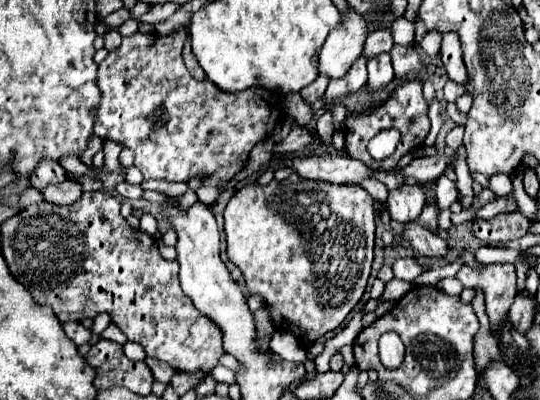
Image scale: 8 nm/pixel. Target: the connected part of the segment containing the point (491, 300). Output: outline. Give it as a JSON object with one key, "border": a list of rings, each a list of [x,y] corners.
{"border":[[[489,264],[481,268],[463,266],[455,278],[461,284],[477,284],[477,288],[483,290],[487,316],[491,320],[493,332],[499,332],[499,328],[503,328],[507,310],[511,308],[517,296],[515,266],[513,264]]]}

